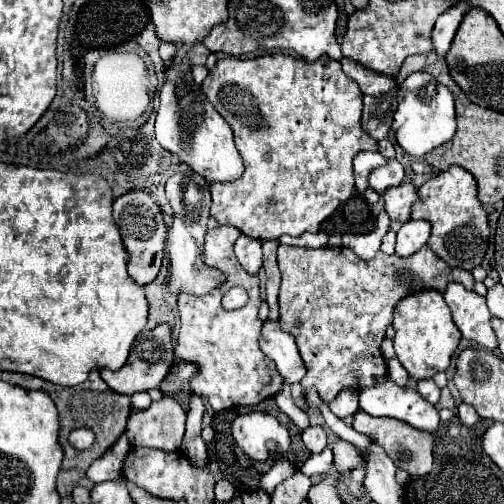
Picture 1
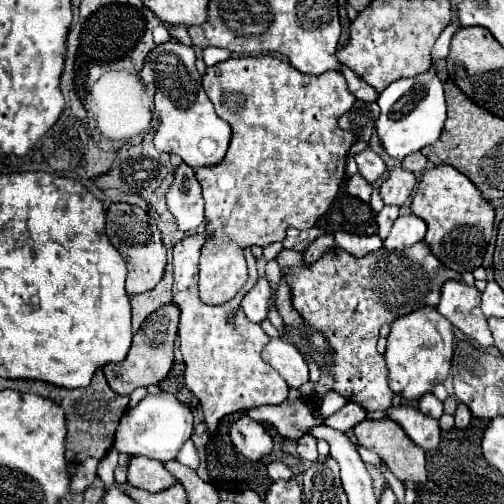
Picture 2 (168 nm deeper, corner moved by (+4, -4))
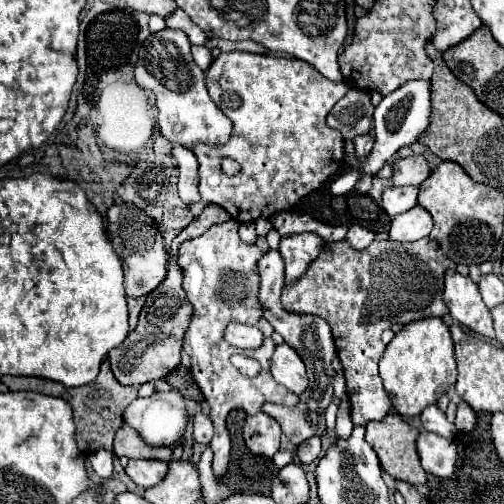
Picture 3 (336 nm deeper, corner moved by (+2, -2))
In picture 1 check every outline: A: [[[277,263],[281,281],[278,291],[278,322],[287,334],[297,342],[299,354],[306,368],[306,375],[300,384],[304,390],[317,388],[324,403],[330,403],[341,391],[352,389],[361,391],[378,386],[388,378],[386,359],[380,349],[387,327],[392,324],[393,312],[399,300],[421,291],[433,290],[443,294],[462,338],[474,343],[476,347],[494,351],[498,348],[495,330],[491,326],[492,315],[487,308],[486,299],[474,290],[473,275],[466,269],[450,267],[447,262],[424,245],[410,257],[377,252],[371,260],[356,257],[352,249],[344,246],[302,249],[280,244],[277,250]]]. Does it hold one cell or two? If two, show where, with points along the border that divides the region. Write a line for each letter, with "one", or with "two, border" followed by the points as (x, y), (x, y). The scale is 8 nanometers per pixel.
A: two, border (473, 290), (467, 289), (459, 282), (452, 281), (442, 293)

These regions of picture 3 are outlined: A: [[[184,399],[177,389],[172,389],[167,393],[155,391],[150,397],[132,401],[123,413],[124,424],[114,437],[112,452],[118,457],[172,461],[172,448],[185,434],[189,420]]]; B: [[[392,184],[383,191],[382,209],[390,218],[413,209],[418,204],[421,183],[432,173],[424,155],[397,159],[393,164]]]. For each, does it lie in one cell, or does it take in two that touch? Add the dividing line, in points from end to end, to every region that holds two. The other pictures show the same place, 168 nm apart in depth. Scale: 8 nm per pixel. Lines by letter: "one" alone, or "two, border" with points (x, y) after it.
A: two, border (124, 424), (129, 424), (149, 444), (165, 444), (172, 447)
B: two, border (392, 184), (397, 186), (415, 184), (419, 186)

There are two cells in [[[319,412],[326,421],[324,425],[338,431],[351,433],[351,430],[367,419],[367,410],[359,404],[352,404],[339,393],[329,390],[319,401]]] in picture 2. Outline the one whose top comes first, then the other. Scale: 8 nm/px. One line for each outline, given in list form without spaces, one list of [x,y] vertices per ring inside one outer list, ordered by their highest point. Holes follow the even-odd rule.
[[[329,390],[322,400],[319,401],[319,412],[321,416],[328,420],[328,417],[337,413],[340,409],[344,409],[344,406],[347,406],[347,404],[350,404],[348,399],[345,399],[339,393]]]
[[[350,403],[344,406],[344,409],[340,409],[331,417],[328,417],[328,420],[324,421],[324,425],[349,434],[355,425],[367,419],[367,413],[362,405]]]

